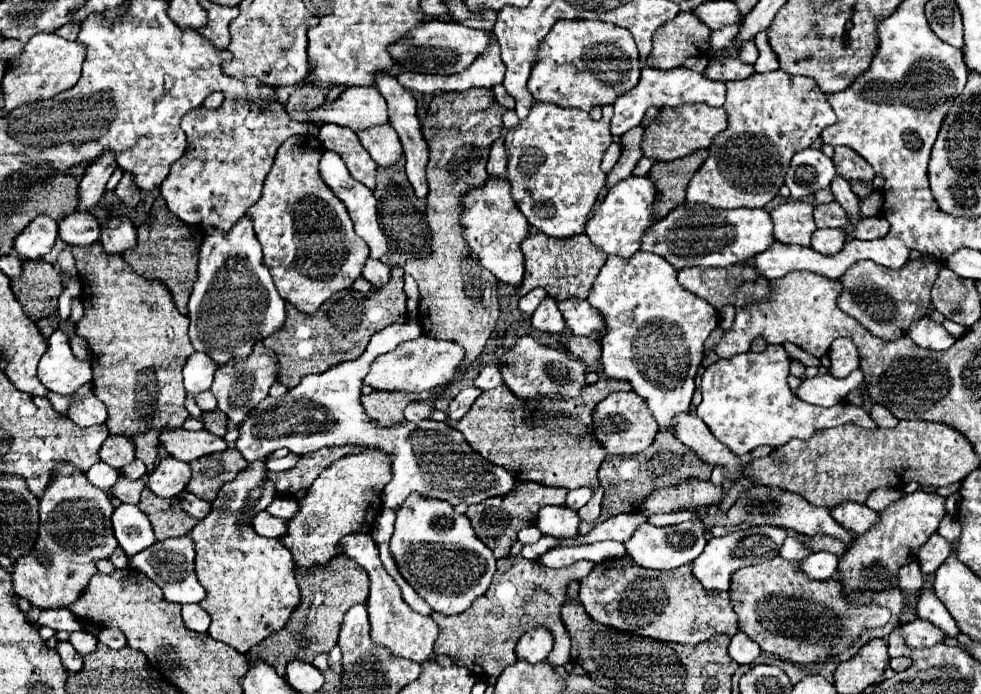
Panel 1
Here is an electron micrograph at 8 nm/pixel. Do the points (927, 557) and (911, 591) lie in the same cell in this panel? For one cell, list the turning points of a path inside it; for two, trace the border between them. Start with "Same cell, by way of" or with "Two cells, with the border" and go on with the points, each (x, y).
Two cells, with the border (915, 560), (918, 562), (918, 565), (920, 566), (920, 571), (923, 574)

